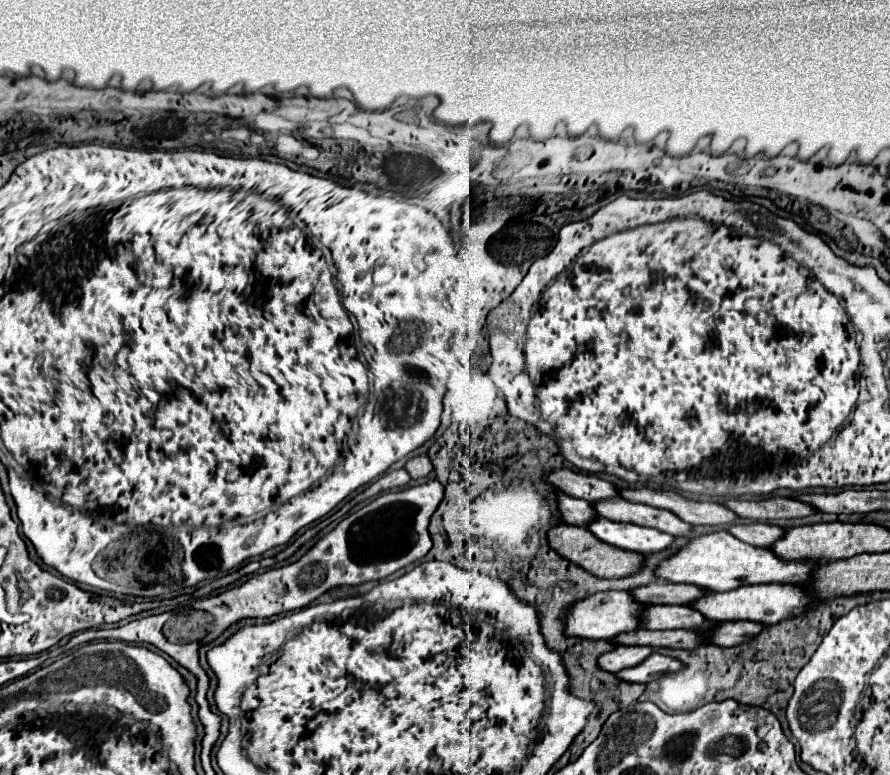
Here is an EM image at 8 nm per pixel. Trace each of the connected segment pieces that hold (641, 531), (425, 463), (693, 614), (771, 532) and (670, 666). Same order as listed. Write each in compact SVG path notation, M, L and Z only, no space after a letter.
M605 518L593 520L589 530L599 540L603 540L611 546L631 550L631 552L639 552L639 554L663 552L675 540L671 534L663 534L655 528L643 528L643 526L635 526L635 524L611 522L611 520L605 520Z
M427 454L423 456L415 456L415 458L409 458L409 462L405 464L407 472L411 474L413 480L419 480L419 478L427 478L433 474L433 462L429 460Z
M651 606L643 612L643 628L673 630L673 628L699 628L707 622L699 610L691 606Z
M735 524L729 530L733 536L737 536L739 540L751 544L751 546L763 546L763 548L771 548L775 542L779 542L785 536L785 530L773 524Z
M653 652L639 666L621 670L621 672L617 672L617 676L621 680L625 680L625 682L643 682L643 684L649 684L649 682L661 678L661 674L677 672L679 668L683 668L683 664L679 664L679 660L675 660L671 656L663 656L663 654Z

